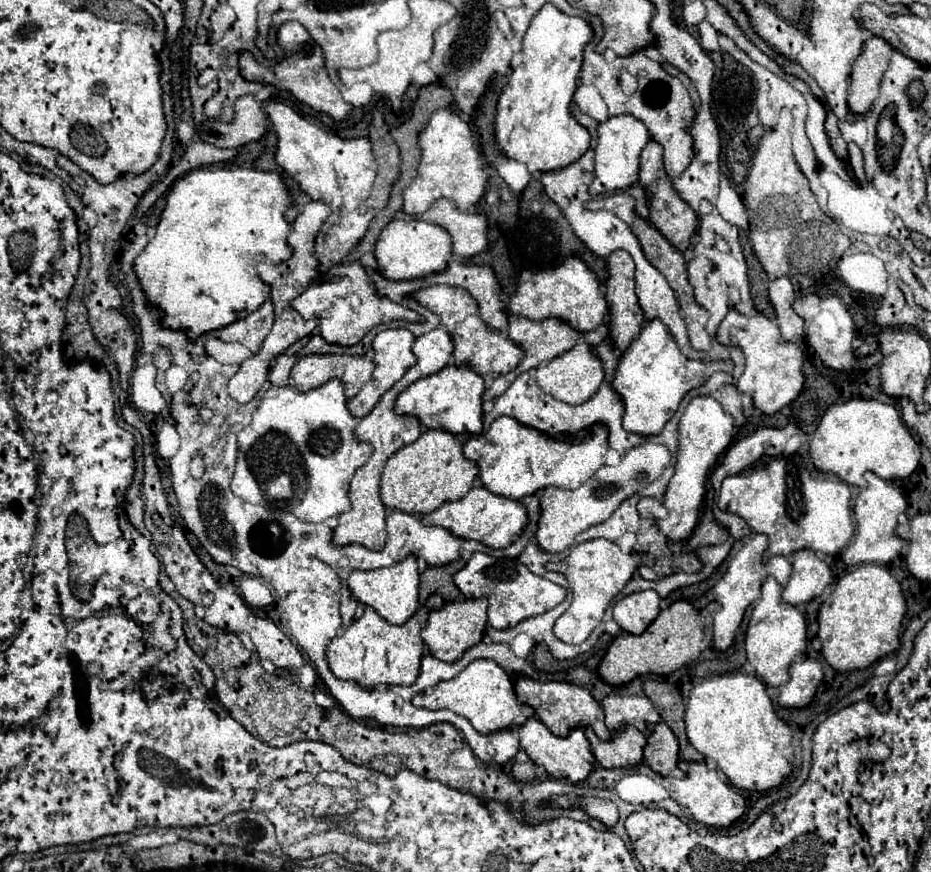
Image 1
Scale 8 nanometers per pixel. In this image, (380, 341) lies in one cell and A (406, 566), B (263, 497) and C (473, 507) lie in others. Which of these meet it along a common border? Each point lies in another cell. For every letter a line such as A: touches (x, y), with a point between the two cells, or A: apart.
A: apart
B: touches (349, 412)
C: apart

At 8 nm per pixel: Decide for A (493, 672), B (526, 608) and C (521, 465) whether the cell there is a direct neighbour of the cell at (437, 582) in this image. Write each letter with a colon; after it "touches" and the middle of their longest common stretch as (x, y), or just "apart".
A: apart
B: touches (456, 585)
C: apart

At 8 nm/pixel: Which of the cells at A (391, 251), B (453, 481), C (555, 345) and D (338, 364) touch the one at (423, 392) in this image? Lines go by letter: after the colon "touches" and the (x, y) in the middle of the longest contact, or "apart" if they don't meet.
A: apart
B: touches (440, 430)
C: touches (482, 395)
D: apart

